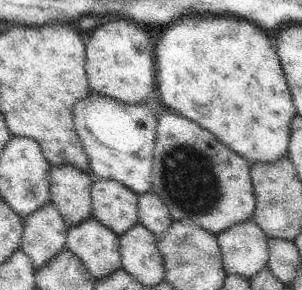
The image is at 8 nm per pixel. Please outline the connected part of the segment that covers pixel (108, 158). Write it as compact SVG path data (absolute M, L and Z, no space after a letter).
M91 91L72 108L74 128L87 154L91 172L99 179L121 182L140 197L152 188L152 169L158 136L156 130L161 117L154 110L152 102L149 99L138 104L128 104Z

